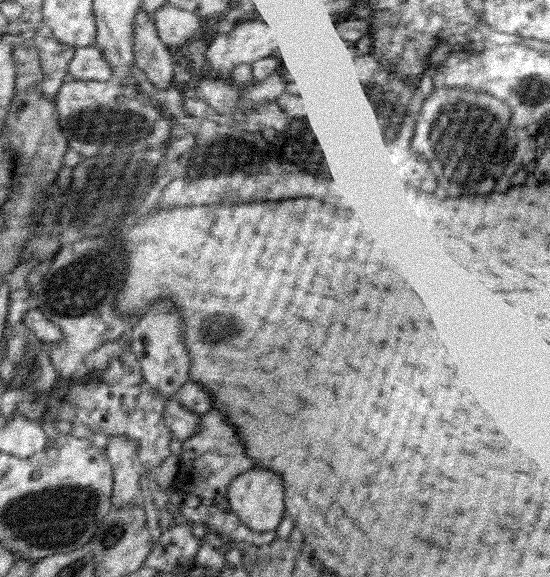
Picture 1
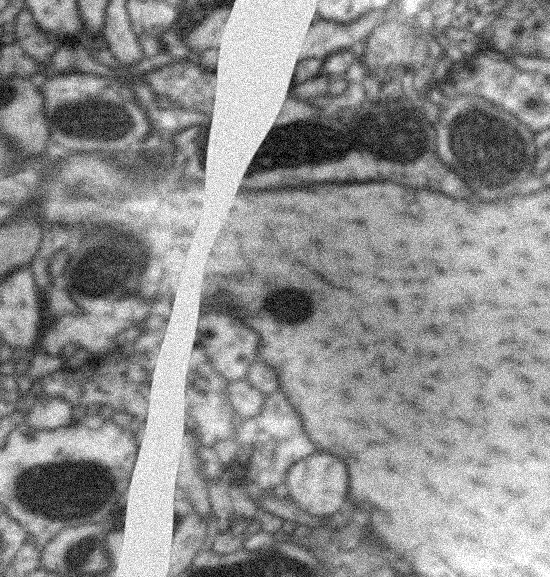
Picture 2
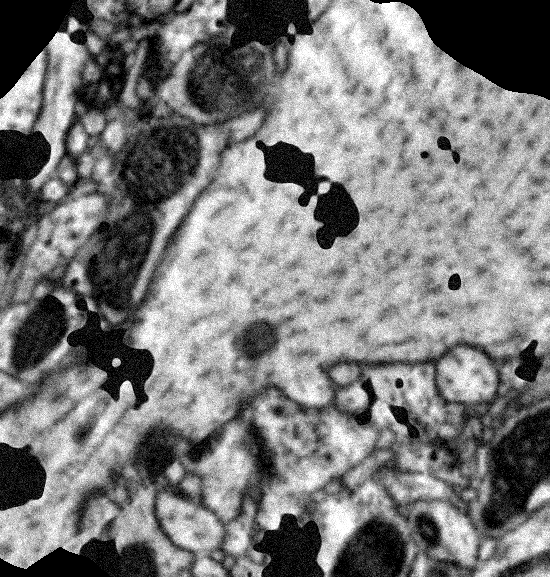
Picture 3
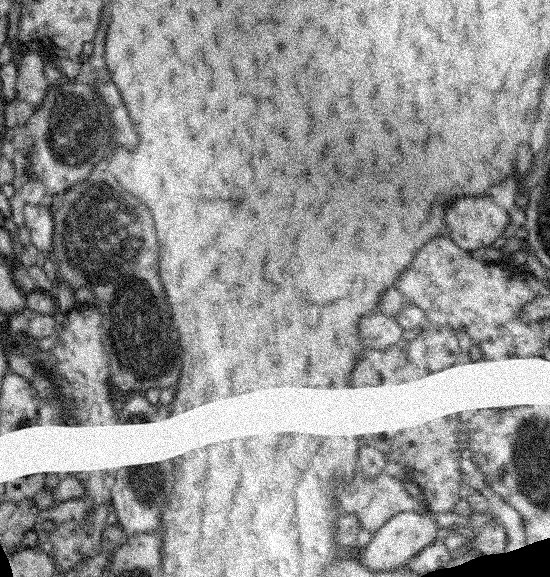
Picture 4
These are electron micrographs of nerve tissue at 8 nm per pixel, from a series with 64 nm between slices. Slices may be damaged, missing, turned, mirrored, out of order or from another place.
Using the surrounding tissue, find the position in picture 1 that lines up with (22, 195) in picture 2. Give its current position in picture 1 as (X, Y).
(1, 217)

